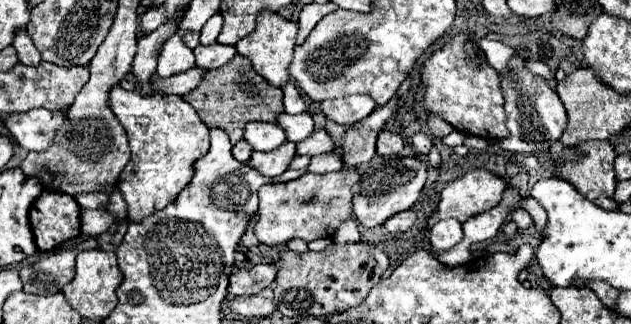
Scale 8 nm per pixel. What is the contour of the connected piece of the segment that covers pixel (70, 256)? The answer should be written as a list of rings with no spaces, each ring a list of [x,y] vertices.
[[[52,251],[34,265],[20,269],[20,277],[26,293],[54,295],[60,293],[66,283],[74,279],[74,251]]]

